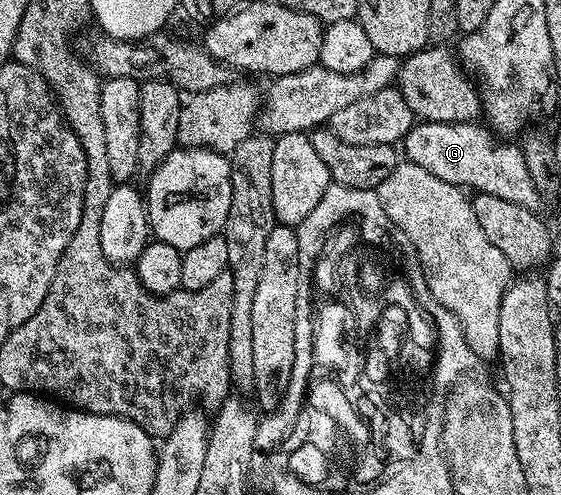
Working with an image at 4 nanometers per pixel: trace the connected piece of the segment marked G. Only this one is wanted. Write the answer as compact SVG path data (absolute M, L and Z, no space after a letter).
M415 122L414 128L406 134L404 155L409 162L420 165L420 169L428 169L432 177L440 177L457 187L475 187L475 192L524 205L524 209L535 213L543 210L544 200L528 173L521 146L514 141L503 141L481 122Z

